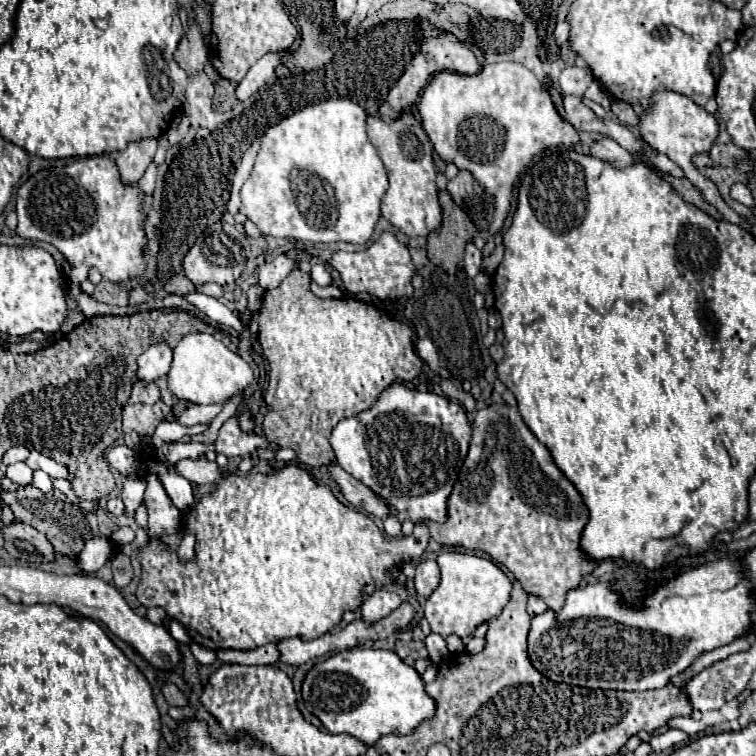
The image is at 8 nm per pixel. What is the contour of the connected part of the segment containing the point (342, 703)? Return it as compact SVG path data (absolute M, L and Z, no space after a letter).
M375 648L341 650L315 664L305 674L301 696L305 708L321 720L327 732L351 734L367 746L385 734L411 734L435 710L415 668L407 666L393 650Z

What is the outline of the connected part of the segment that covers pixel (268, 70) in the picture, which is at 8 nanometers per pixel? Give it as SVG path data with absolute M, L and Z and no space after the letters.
M281 52L281 54L265 54L255 66L251 66L251 70L247 72L247 76L239 82L239 86L235 90L237 100L239 102L245 102L249 96L253 96L267 82L267 78L273 74L273 70L281 64L281 58L285 54L287 52Z

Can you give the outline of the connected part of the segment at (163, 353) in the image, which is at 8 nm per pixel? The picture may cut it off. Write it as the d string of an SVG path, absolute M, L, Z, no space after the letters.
M155 342L151 344L137 360L139 370L137 376L141 380L153 382L169 372L171 366L171 346L167 342Z

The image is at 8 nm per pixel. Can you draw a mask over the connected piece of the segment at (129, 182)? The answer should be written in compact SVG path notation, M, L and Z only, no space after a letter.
M151 138L151 140L133 142L123 152L117 154L115 166L119 170L119 178L125 186L135 186L141 180L147 166L153 162L155 150L157 150L157 140Z

